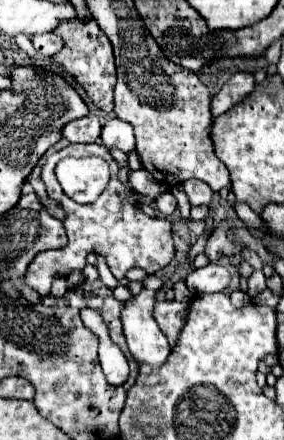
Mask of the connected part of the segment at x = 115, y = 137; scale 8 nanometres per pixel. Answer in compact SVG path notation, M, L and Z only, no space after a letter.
M109 118L101 132L101 142L107 148L119 148L123 152L129 152L135 148L135 136L133 126L119 118Z

